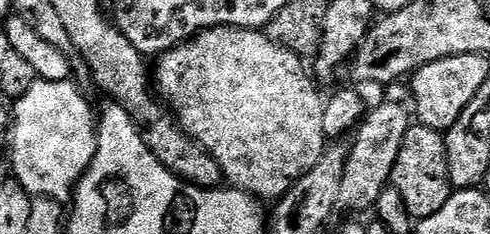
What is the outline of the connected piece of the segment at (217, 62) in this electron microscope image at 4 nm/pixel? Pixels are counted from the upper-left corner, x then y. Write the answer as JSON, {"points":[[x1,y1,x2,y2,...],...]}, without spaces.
{"points":[[219,26,213,30,204,30,201,34,189,38,182,45,175,46,172,50,166,51,165,54,159,55,157,62,160,63,154,66,154,82,158,87,159,97,165,103,168,101,172,105,173,111,171,110,171,113,180,123,181,128,191,138,198,140,202,144,202,148,206,148,210,152,210,156,214,156,214,160,218,160,229,187,244,190,253,198,278,200,299,178,306,176,306,172,310,172,310,168,317,166,320,159,324,157,326,139,322,128,322,112,326,101,325,95,322,96,316,91,318,86,313,75,307,69,304,71,305,59,301,58,299,54,290,52,284,46,279,46,277,42,268,37,267,33,258,30,243,30,233,26]]}

